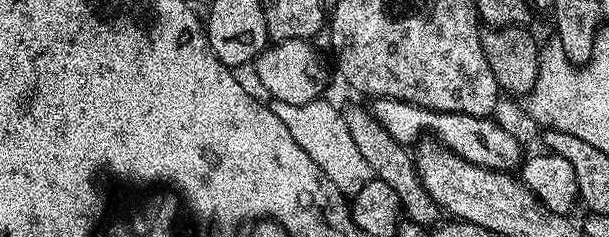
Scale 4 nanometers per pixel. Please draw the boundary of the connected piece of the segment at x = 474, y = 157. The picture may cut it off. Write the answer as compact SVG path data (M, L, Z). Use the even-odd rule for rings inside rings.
M378 98L372 105L373 118L395 140L400 142L413 144L422 136L429 135L440 142L446 150L455 152L463 160L467 160L479 168L513 172L522 165L523 153L521 154L520 140L507 127L493 122L492 117L480 118L479 116L467 116L466 114L440 114L437 110L428 110L422 106L416 106L410 102L395 100L394 98Z

